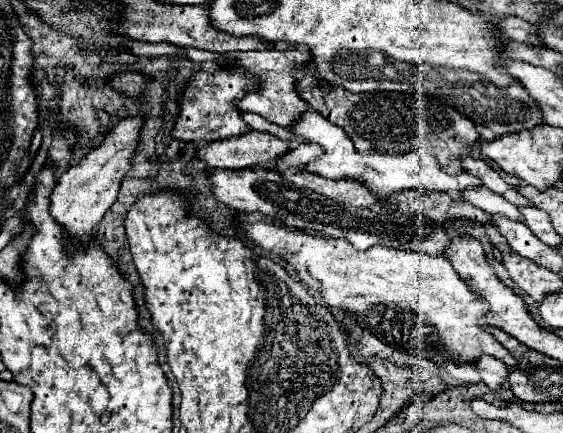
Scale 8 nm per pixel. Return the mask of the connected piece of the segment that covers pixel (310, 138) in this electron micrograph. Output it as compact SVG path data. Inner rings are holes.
M307 110L303 112L297 122L293 122L289 128L289 132L293 132L295 136L303 138L305 142L315 142L323 148L323 154L317 156L315 160L311 160L311 164L307 164L305 168L309 172L315 172L319 176L331 178L331 180L357 180L361 184L365 184L373 194L385 196L389 192L401 192L401 190L439 190L439 192L455 192L455 190L465 190L471 186L479 186L481 182L475 176L467 176L465 172L451 176L447 174L435 160L433 154L425 152L425 150L411 150L405 154L389 154L389 152L369 152L369 154L361 154L355 150L353 142L349 140L347 132L343 128L339 128L337 124L329 122L327 118L323 118L319 112Z

